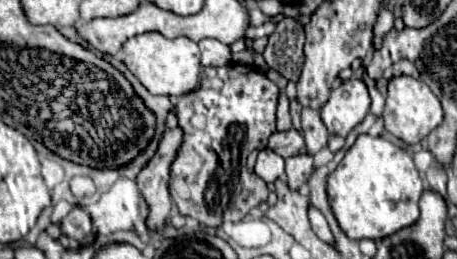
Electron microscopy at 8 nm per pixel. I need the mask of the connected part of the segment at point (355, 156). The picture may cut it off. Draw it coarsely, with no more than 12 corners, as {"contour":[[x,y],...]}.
{"contour":[[359,135],[327,177],[351,239],[383,239],[419,219],[411,155]]}

